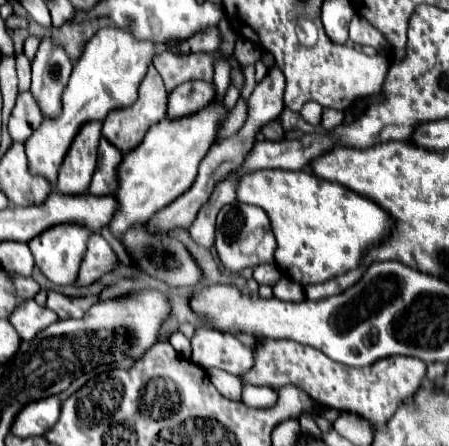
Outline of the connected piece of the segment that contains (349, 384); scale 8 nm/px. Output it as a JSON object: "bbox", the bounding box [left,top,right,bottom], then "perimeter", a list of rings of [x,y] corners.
{"bbox":[241,336,425,426],"perimeter":[[[259,336],[257,346],[253,350],[255,364],[241,378],[245,384],[253,386],[297,386],[307,392],[315,402],[325,404],[329,408],[337,408],[343,412],[355,412],[369,422],[377,422],[383,426],[397,410],[399,402],[411,392],[417,392],[425,378],[425,362],[411,356],[393,356],[385,360],[377,360],[365,370],[349,368],[325,356],[323,352],[303,346],[293,340],[275,340]]]}

